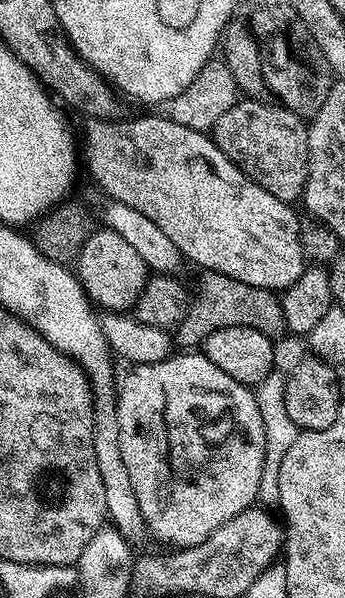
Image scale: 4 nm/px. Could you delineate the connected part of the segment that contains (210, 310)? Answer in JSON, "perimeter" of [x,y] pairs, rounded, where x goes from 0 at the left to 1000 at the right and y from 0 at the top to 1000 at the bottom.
{"perimeter":[[[588,453],[580,462],[565,490],[559,483],[539,508],[530,535],[501,554],[501,567],[516,579],[522,574],[530,580],[554,580],[542,584],[574,582],[606,557],[629,557],[629,550],[664,550],[675,543],[745,550],[788,564],[823,559],[820,510],[800,488],[710,477],[710,470],[675,470],[675,463],[652,463],[626,453]]]}

